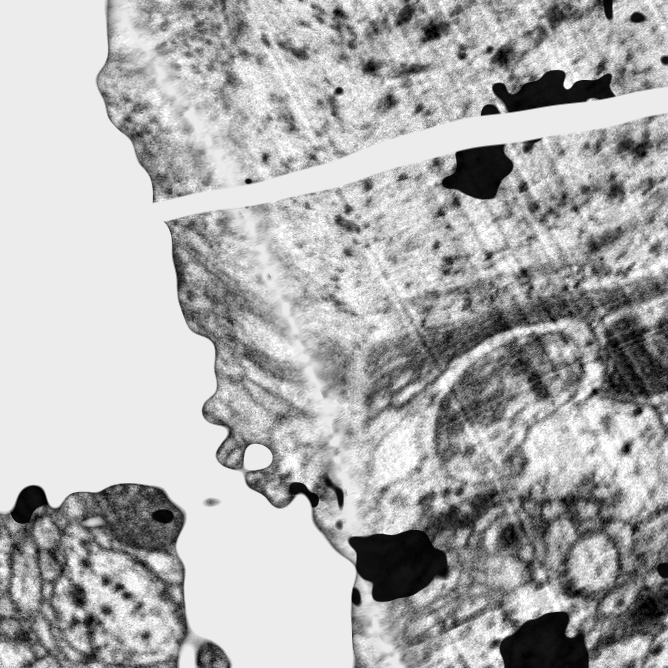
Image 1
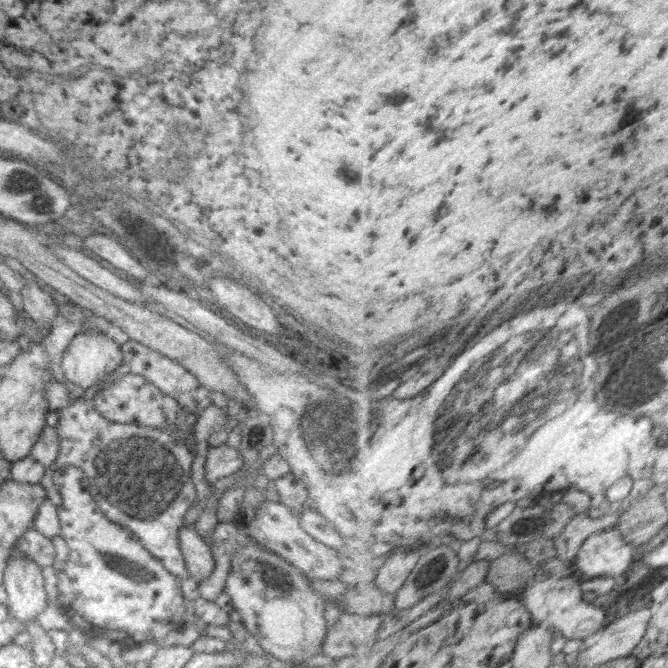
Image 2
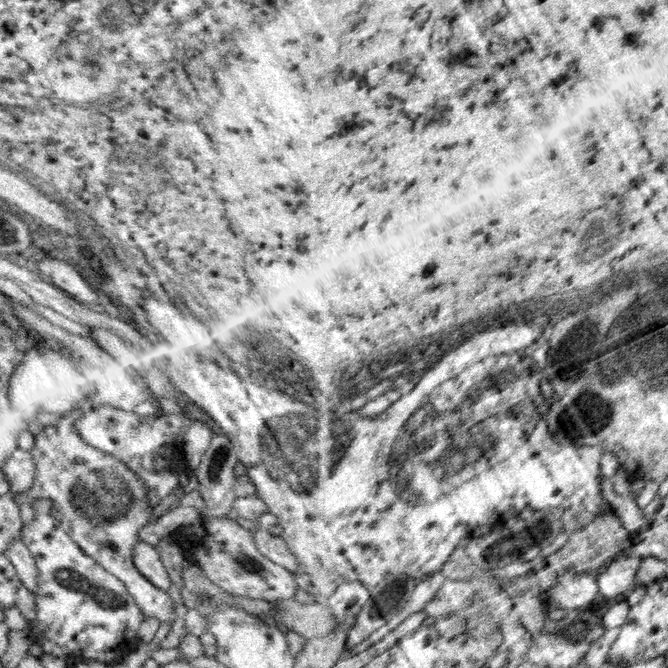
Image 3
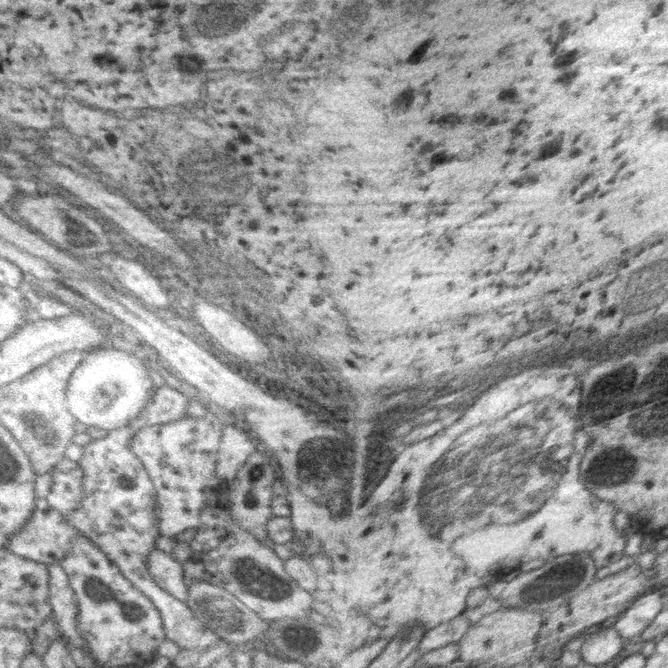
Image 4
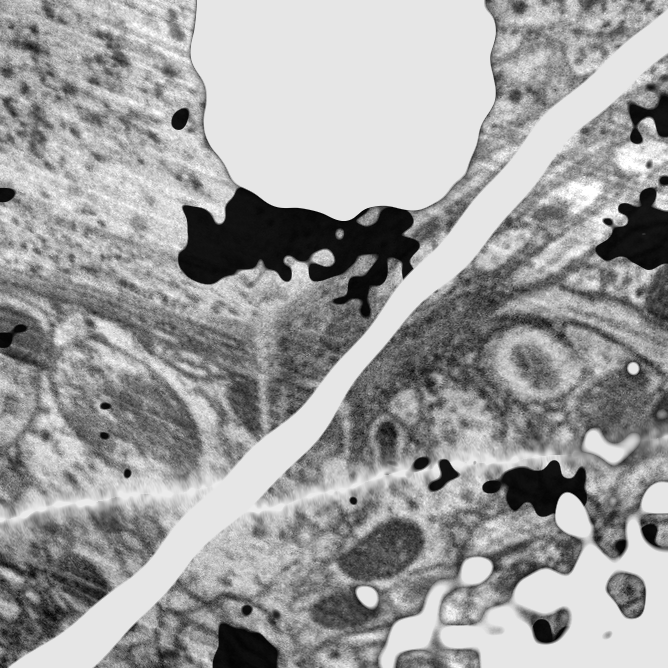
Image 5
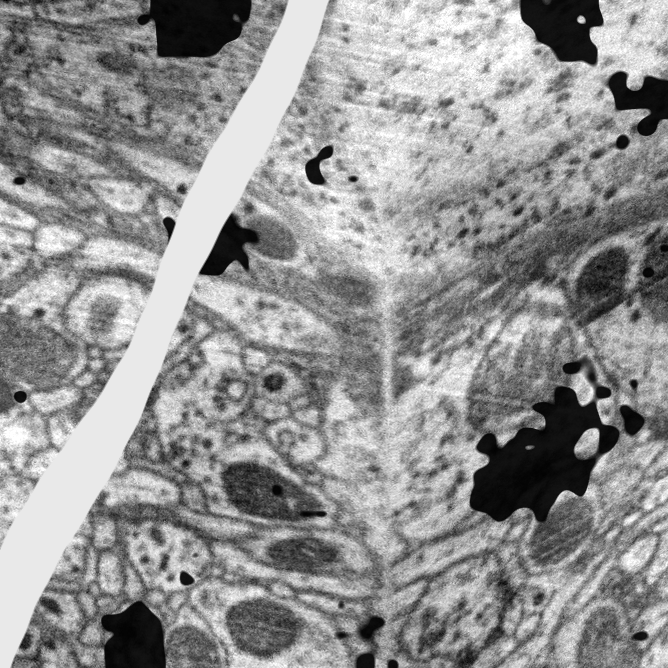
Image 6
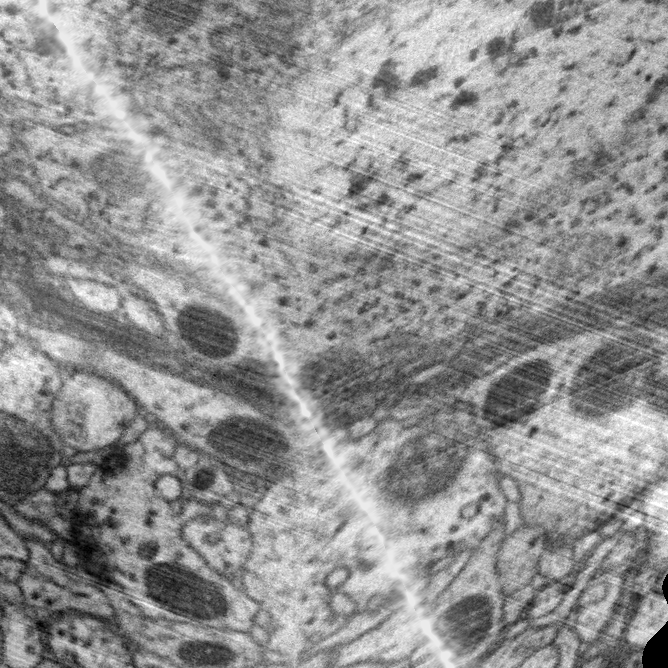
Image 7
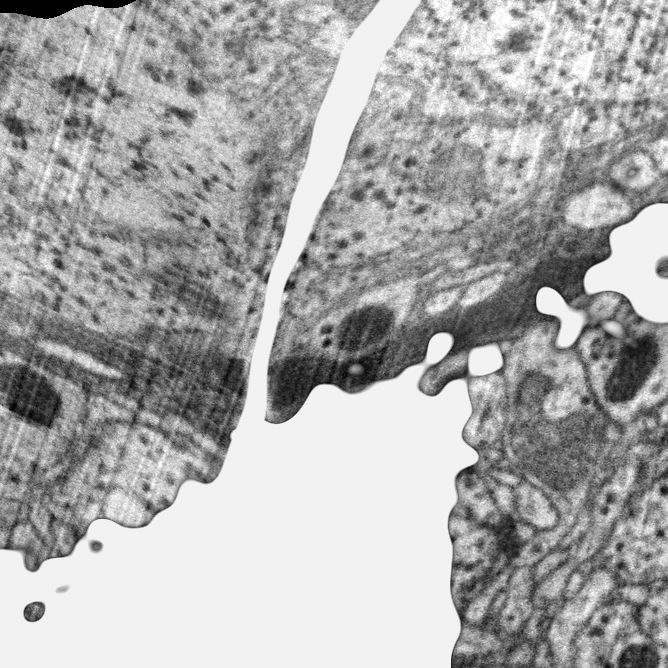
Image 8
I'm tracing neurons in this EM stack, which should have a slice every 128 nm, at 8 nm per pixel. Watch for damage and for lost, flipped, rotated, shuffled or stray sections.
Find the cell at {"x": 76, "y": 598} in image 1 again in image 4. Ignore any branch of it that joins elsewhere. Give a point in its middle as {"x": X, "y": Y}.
{"x": 121, "y": 629}

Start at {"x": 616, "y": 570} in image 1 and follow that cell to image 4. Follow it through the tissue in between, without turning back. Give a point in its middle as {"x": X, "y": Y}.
{"x": 602, "y": 647}

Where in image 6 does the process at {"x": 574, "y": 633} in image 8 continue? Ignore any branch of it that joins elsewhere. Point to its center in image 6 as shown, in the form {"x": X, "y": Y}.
{"x": 110, "y": 578}

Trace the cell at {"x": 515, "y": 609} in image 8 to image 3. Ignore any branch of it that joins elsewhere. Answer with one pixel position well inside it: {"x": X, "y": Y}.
{"x": 19, "y": 469}

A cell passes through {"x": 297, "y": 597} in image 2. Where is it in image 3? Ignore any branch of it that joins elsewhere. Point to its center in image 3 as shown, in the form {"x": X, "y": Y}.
{"x": 246, "y": 642}

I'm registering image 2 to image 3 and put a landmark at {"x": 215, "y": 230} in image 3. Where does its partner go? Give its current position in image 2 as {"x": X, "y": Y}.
{"x": 267, "y": 199}

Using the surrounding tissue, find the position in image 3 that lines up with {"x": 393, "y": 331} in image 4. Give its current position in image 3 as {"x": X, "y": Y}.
{"x": 349, "y": 299}

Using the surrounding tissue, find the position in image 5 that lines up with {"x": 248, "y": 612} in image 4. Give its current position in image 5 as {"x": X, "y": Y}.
{"x": 387, "y": 589}

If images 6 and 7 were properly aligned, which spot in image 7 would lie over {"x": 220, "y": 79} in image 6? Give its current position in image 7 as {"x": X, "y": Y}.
{"x": 192, "y": 179}

